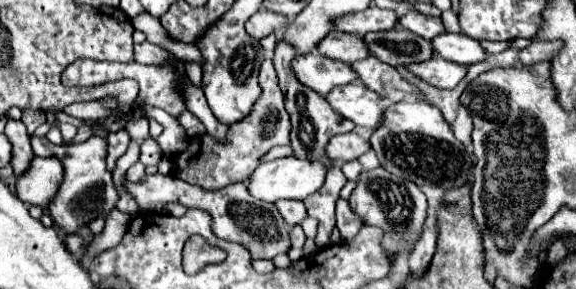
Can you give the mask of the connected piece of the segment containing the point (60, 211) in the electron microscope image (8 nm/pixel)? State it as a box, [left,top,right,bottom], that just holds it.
[31,135,117,233]

